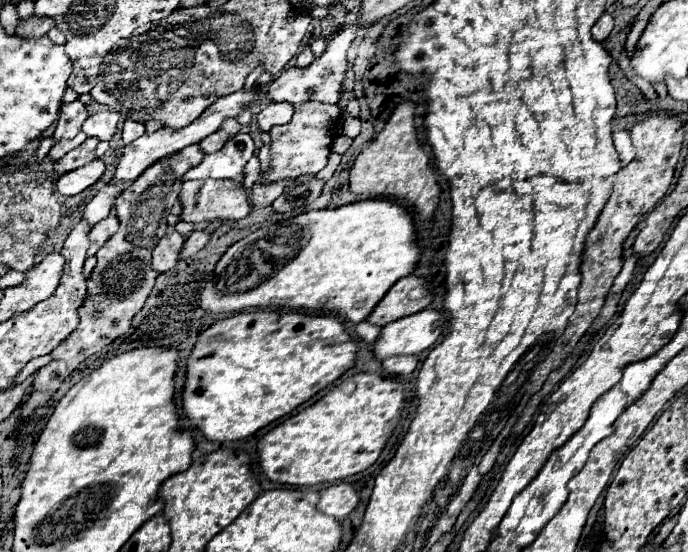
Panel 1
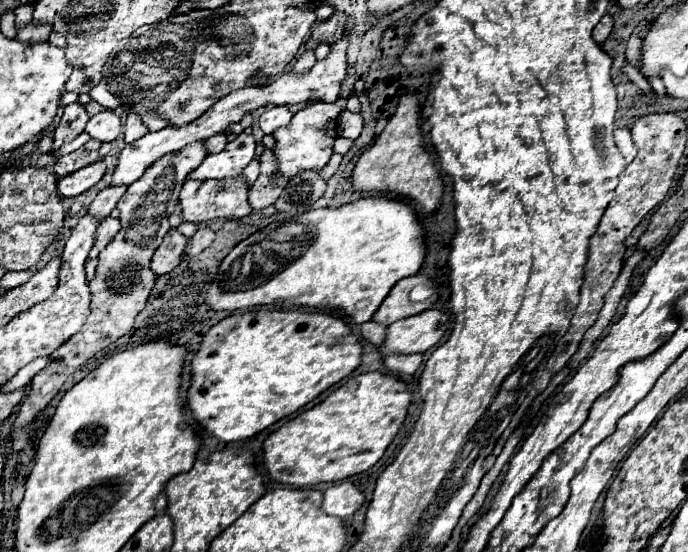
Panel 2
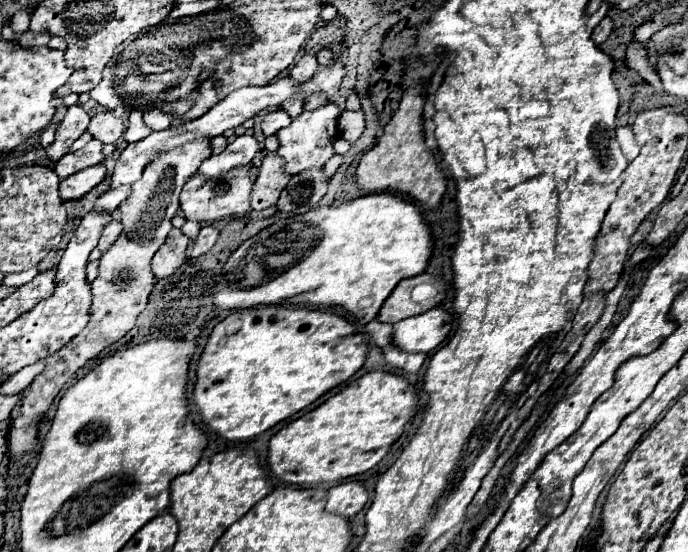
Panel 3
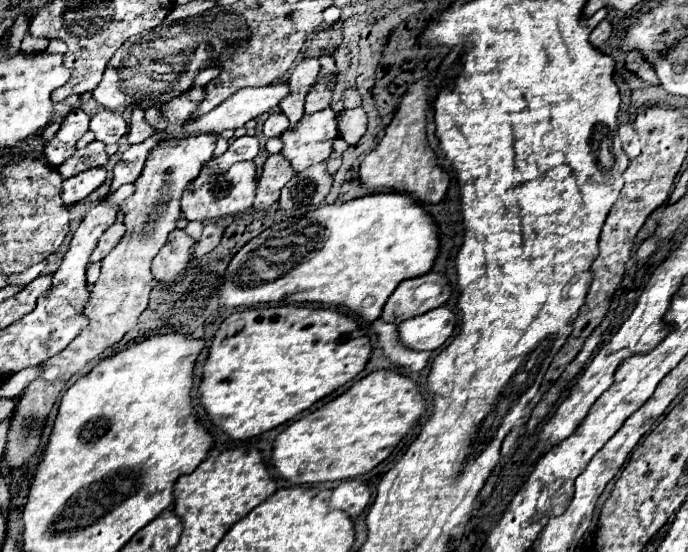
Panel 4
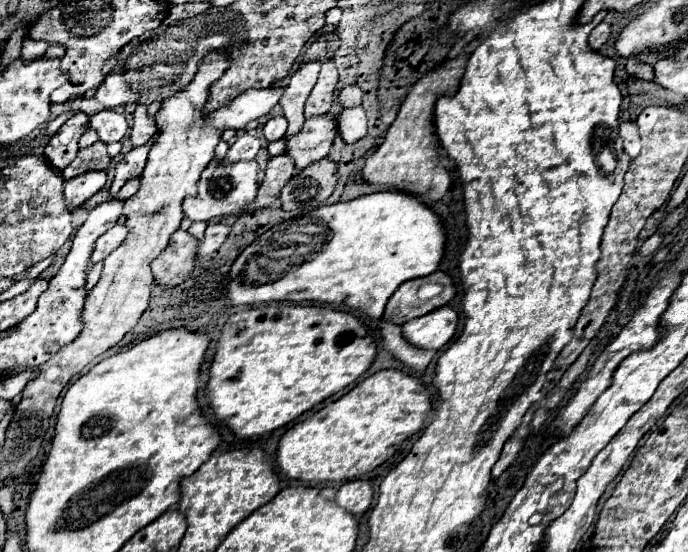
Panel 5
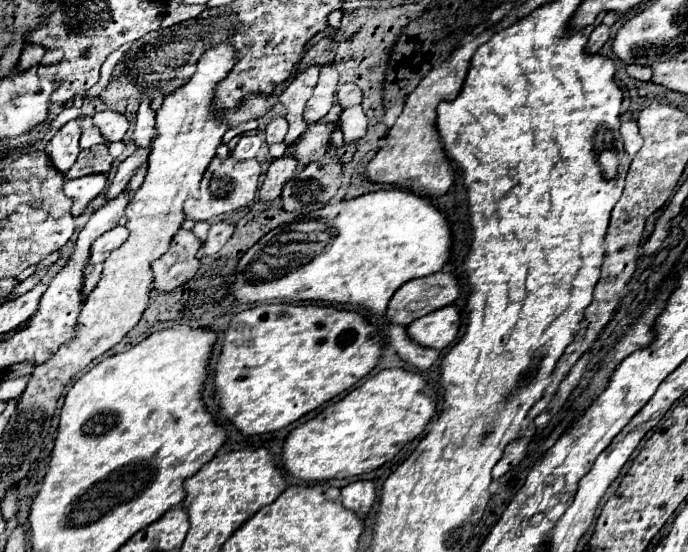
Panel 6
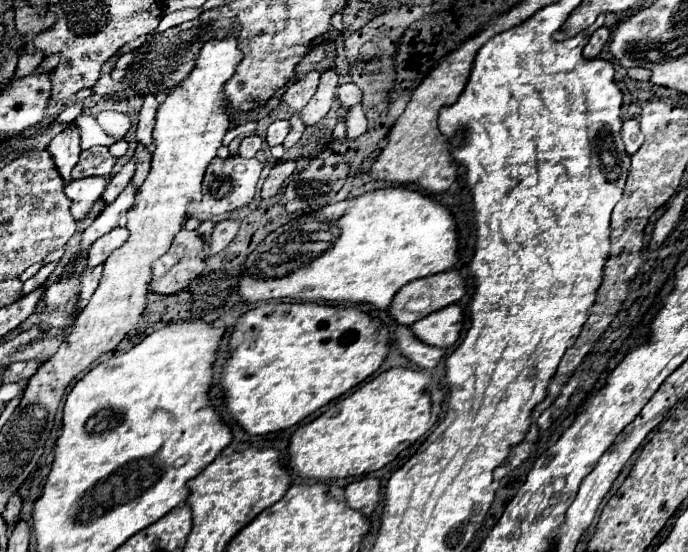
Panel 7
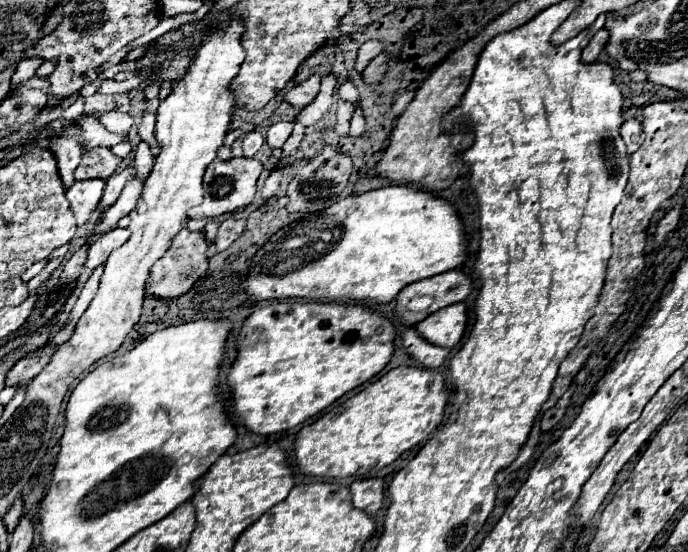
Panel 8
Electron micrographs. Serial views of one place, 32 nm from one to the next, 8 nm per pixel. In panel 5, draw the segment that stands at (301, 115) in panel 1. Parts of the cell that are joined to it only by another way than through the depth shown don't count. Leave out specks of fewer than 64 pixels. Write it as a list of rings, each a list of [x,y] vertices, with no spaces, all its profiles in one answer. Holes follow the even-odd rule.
[[[318,114],[304,120],[304,126],[294,136],[284,136],[286,156],[294,160],[296,170],[328,158],[336,136],[336,120],[332,114]]]

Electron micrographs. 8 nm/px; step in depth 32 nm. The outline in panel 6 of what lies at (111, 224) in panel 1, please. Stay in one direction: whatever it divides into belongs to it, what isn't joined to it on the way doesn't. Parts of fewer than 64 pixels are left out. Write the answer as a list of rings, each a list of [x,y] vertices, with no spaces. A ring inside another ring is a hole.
[[[116,226],[116,228],[108,230],[106,234],[102,234],[102,236],[92,244],[90,264],[104,262],[112,250],[116,250],[118,246],[122,246],[122,244],[124,244],[124,240],[126,240],[126,238],[128,238],[128,230],[126,230],[124,226]]]

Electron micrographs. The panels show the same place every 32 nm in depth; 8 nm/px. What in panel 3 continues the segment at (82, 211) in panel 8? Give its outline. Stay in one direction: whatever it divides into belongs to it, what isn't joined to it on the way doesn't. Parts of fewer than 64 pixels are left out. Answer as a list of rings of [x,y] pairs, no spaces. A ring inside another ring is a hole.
[[[96,164],[92,168],[84,168],[84,172],[76,172],[76,176],[68,176],[60,180],[60,198],[62,200],[74,200],[84,196],[88,190],[92,190],[96,184],[100,184],[106,176],[106,166]]]

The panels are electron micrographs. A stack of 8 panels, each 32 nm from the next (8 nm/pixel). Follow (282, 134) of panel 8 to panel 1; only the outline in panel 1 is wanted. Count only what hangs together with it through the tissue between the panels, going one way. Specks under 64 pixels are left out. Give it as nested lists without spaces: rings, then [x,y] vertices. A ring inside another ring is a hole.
[[[276,102],[276,104],[266,104],[258,112],[258,124],[264,132],[268,132],[276,124],[286,124],[288,122],[288,102]]]

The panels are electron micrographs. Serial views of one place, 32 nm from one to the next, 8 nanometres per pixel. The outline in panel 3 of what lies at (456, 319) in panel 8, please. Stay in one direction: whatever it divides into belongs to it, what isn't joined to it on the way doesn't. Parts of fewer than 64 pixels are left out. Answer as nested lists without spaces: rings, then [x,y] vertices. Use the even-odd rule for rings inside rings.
[[[442,308],[400,320],[392,326],[392,346],[402,352],[430,352],[448,336],[452,316]]]

